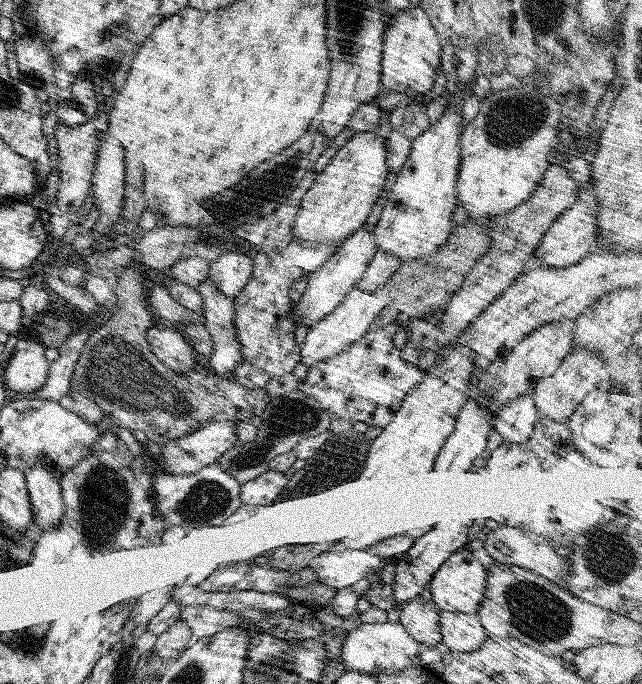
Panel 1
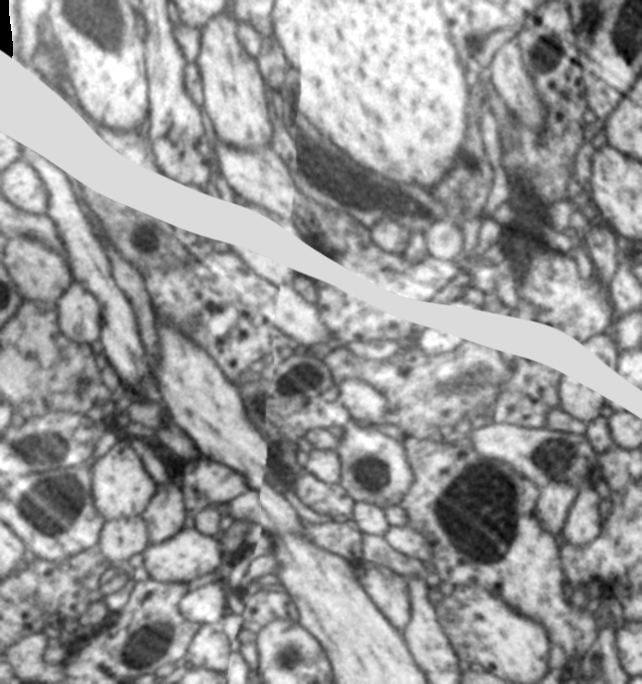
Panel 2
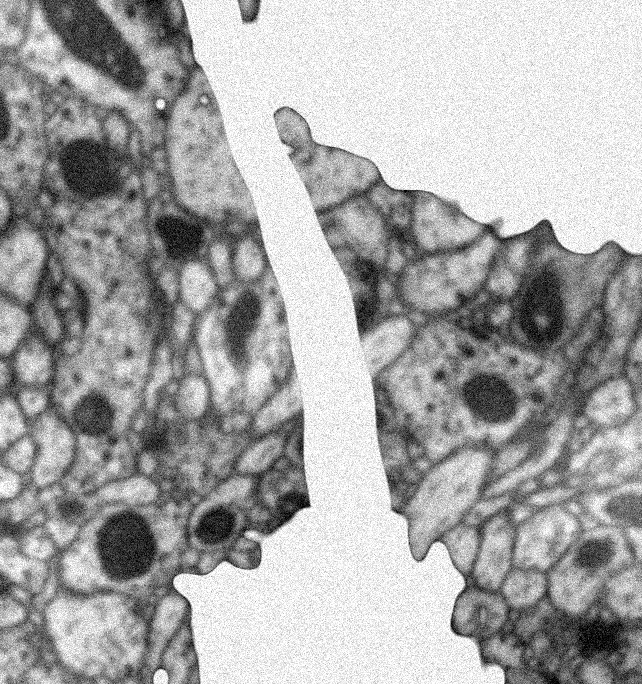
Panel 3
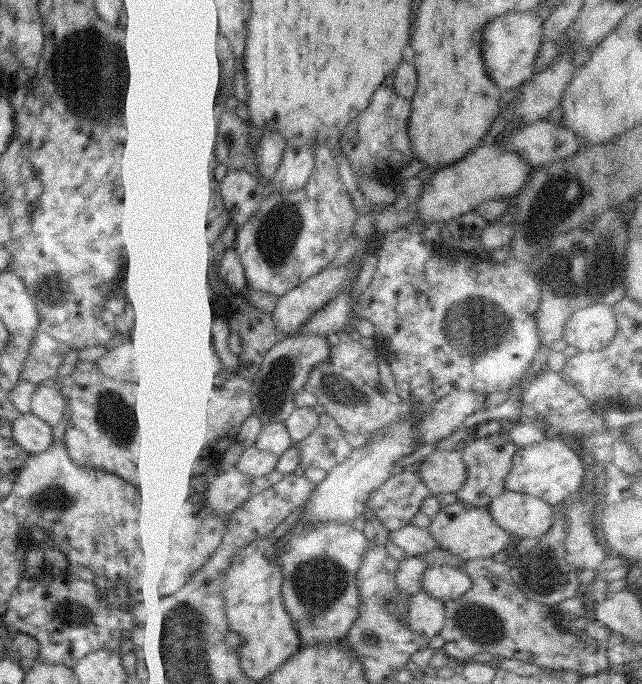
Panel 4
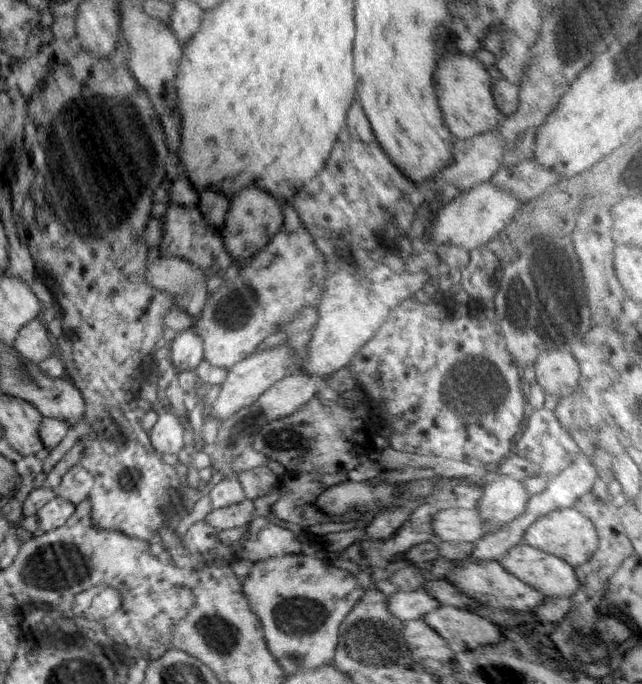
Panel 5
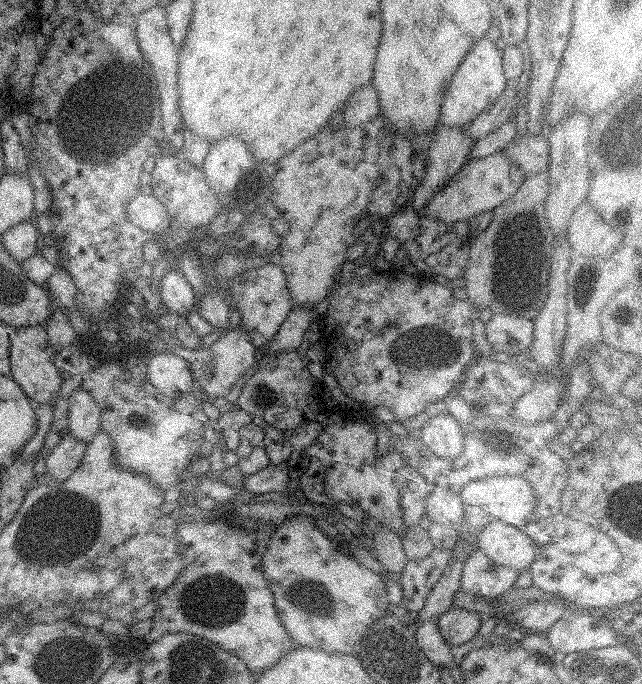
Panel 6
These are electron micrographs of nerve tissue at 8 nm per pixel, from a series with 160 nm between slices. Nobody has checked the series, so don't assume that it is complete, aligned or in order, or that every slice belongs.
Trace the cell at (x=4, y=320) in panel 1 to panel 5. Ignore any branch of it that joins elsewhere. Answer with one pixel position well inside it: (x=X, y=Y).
(x=33, y=345)

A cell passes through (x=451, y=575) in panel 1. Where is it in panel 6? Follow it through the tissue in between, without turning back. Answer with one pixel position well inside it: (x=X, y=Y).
(x=507, y=500)

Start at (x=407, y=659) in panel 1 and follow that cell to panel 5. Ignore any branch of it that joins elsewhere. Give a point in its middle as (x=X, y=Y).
(x=486, y=583)

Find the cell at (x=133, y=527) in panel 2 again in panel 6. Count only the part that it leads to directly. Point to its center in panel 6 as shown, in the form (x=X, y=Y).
(x=501, y=544)

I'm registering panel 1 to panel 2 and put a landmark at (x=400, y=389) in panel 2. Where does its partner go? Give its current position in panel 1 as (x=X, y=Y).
(x=204, y=406)

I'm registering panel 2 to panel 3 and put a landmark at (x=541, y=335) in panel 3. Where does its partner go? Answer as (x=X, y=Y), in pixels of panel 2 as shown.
(x=143, y=244)

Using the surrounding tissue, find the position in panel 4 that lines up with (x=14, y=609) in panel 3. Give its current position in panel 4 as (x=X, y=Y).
(x=13, y=511)

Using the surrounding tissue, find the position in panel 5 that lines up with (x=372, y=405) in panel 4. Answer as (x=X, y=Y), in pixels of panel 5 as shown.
(x=353, y=462)

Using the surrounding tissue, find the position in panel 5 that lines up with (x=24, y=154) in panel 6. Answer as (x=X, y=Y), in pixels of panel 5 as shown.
(x=22, y=219)

